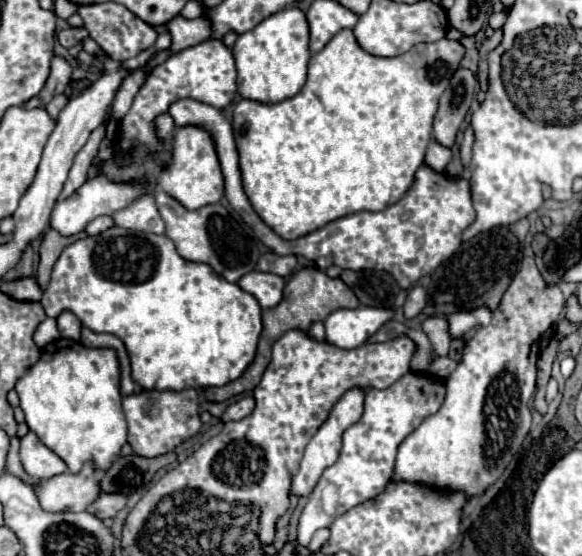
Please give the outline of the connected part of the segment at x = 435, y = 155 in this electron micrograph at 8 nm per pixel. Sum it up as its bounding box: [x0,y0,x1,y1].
[425,140,451,172]

